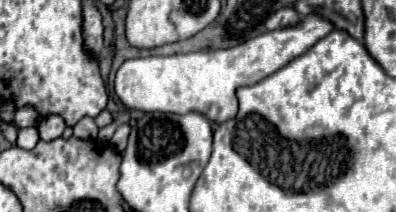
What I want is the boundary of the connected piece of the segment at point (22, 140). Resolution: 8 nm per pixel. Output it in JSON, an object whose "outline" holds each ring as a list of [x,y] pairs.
{"outline":[[[36,126],[21,128],[18,130],[16,145],[25,150],[31,150],[36,146],[40,137]]]}

